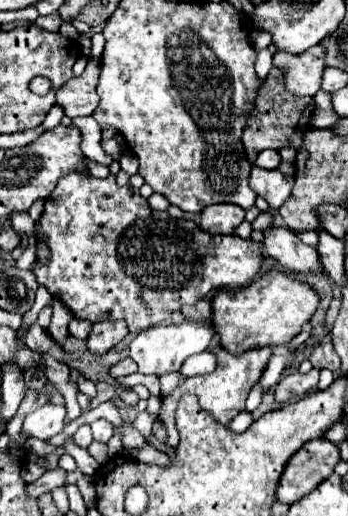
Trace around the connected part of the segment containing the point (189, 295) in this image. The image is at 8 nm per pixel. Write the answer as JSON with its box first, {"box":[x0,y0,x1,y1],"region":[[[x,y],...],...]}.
{"box":[34,171,264,333],"region":[[[74,171],[74,173],[70,173],[70,175],[66,175],[66,177],[62,177],[58,181],[56,189],[50,193],[50,199],[46,199],[42,217],[36,221],[36,237],[42,239],[42,241],[46,241],[48,247],[50,247],[50,261],[48,261],[48,265],[34,269],[38,283],[44,285],[52,295],[58,295],[62,299],[62,303],[74,313],[74,317],[88,319],[92,323],[96,323],[96,321],[124,319],[128,323],[128,329],[132,333],[142,333],[142,331],[150,329],[152,325],[166,323],[174,311],[180,311],[184,305],[198,303],[210,291],[246,287],[248,283],[252,283],[252,279],[256,277],[256,273],[260,271],[260,267],[264,263],[262,243],[258,243],[254,239],[242,239],[238,235],[210,235],[210,233],[202,231],[194,221],[174,219],[166,211],[154,211],[154,209],[150,209],[148,201],[140,197],[138,189],[134,189],[134,187],[118,187],[116,181],[114,181],[114,175],[108,175],[106,179],[98,179],[98,177],[94,177],[94,175],[86,173],[86,171]]]}

